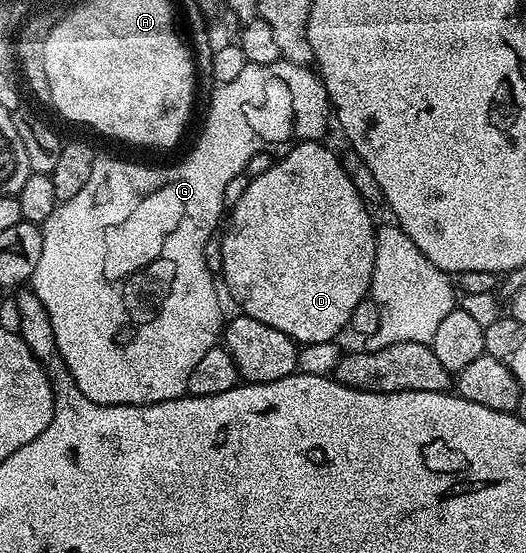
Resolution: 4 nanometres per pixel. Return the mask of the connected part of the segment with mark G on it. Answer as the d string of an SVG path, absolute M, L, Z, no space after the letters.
M279 61L272 64L254 64L247 62L244 73L240 77L213 88L214 96L210 99L210 108L206 111L206 120L202 123L202 132L194 143L194 148L186 155L183 163L175 167L145 167L142 163L125 163L122 159L95 158L92 173L88 182L76 197L59 203L58 207L48 217L46 223L41 224L44 237L44 253L40 253L40 265L36 265L36 273L32 280L32 290L40 297L44 309L48 309L48 317L52 321L54 345L66 368L74 378L74 384L88 397L88 401L96 401L100 405L148 405L149 403L163 403L169 399L181 399L188 392L188 377L192 377L192 369L204 358L204 353L212 349L220 339L224 330L224 314L222 303L218 300L216 277L208 269L204 261L204 245L215 238L214 231L224 219L224 189L228 181L241 176L246 170L248 161L256 152L263 150L266 143L289 144L295 138L294 126L298 123L297 138L302 141L318 141L326 131L326 118L331 118L332 108L326 97L326 87L321 78L309 66L301 67L295 63Z

